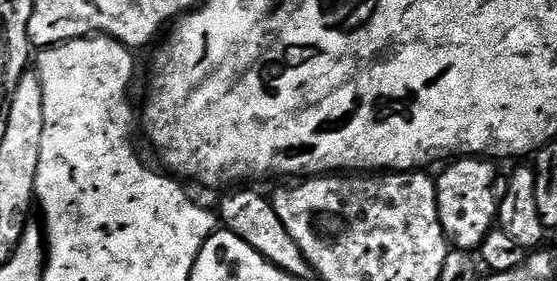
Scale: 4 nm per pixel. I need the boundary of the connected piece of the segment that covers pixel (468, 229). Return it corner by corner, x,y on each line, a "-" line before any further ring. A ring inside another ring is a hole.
464,156
448,165
443,167
445,170
436,178
440,223
455,249
479,251
486,236
498,222
498,199
492,191
498,175
497,163
480,156

